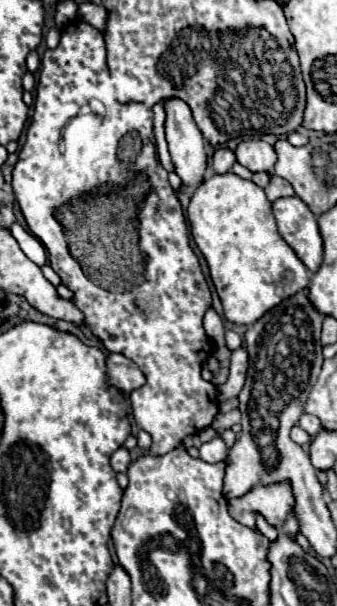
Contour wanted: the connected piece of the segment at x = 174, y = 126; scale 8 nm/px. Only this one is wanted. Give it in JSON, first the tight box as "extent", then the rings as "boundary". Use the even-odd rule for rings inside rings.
{"extent":[162,100,206,186],"boundary":[[[162,100],[166,110],[166,142],[176,166],[176,174],[182,178],[184,186],[198,186],[206,170],[204,138],[198,130],[192,110],[184,100]]]}

